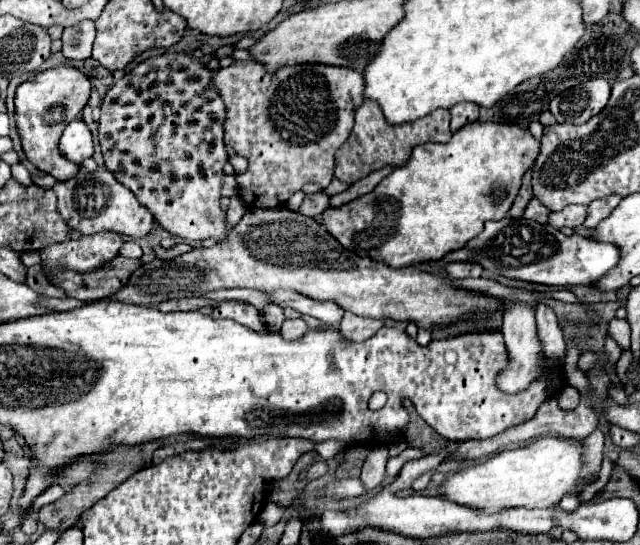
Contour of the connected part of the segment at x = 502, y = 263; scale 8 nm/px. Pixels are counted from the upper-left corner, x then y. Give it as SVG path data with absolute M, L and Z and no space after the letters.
M502 218L496 222L486 222L480 236L472 238L468 246L448 254L448 258L436 262L444 266L452 260L468 260L482 264L484 270L492 274L500 274L506 278L538 282L546 286L590 286L596 284L604 274L620 262L620 248L610 242L598 242L588 236L572 234L566 236L560 230L552 228L550 224L528 222L526 218Z

